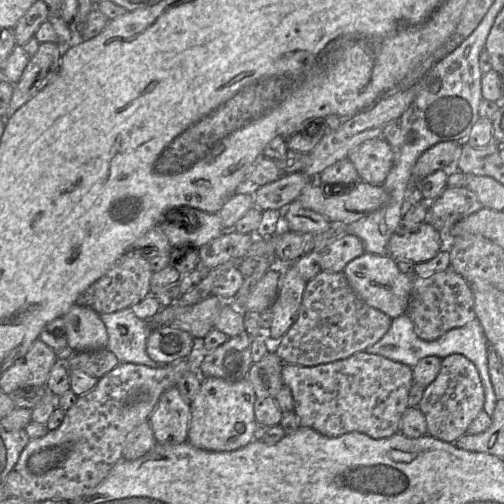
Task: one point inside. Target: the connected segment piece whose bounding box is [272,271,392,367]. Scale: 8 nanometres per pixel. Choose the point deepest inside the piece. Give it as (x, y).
(333, 323)

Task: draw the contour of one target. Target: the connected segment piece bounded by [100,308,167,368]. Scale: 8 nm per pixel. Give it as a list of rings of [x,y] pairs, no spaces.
[[[125,308],[113,313],[102,314],[100,315],[100,318],[104,323],[108,334],[107,349],[117,357],[120,363],[141,364],[152,368],[167,365],[157,363],[147,355],[146,342],[148,334],[151,331],[149,322],[138,318],[131,308]]]

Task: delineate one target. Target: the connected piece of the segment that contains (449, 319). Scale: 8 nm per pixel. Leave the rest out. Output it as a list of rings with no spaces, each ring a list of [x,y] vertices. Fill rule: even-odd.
[[[450,267],[427,276],[413,275],[413,285],[407,314],[413,322],[415,334],[424,341],[434,341],[447,331],[462,327],[476,318],[473,293],[470,285],[461,275],[453,271]]]

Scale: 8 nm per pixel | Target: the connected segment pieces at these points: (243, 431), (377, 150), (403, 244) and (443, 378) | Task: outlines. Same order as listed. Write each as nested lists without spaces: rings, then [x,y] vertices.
[[[216,377],[202,378],[200,390],[190,404],[188,442],[196,448],[212,452],[230,452],[246,446],[254,440],[256,399],[248,378],[238,382]]]
[[[377,137],[356,146],[347,159],[354,165],[361,181],[382,185],[393,166],[394,154],[389,143]]]
[[[425,221],[416,228],[399,226],[390,237],[386,255],[416,264],[431,260],[445,247],[444,237]]]
[[[461,354],[442,359],[435,380],[425,388],[418,409],[427,423],[427,434],[445,442],[453,443],[464,435],[468,426],[478,416],[484,405],[484,388],[475,365]]]

